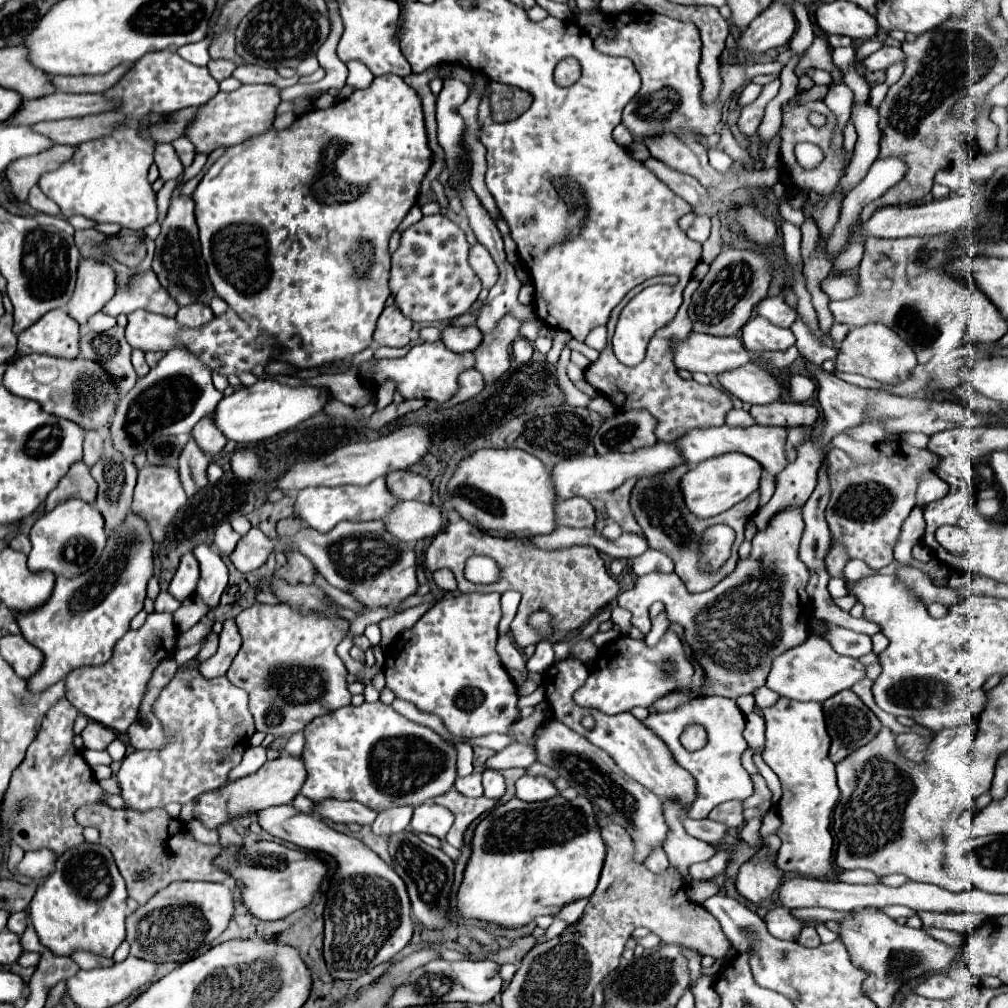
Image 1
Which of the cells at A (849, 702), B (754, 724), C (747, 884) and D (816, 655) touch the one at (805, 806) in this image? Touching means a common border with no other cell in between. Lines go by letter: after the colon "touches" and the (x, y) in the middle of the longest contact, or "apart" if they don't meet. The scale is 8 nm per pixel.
A: touches (828, 735)
B: touches (764, 730)
C: touches (778, 867)
D: touches (800, 700)

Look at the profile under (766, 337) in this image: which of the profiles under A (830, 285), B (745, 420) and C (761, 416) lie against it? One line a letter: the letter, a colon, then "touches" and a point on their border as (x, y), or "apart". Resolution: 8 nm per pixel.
A: apart
B: apart
C: apart

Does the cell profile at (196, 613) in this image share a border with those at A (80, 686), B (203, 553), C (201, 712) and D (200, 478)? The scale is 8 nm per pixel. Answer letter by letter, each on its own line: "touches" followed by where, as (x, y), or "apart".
A: touches (174, 623)
B: touches (203, 601)
C: apart
D: apart

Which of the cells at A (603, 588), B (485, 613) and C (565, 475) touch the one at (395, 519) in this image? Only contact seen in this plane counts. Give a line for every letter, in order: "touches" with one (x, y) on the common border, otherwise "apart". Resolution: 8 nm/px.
A: touches (439, 530)
B: apart
C: apart

